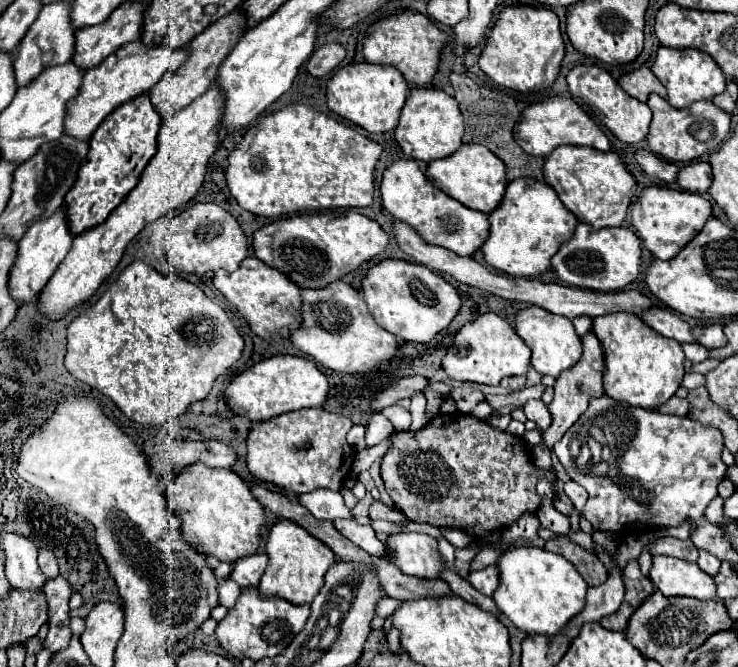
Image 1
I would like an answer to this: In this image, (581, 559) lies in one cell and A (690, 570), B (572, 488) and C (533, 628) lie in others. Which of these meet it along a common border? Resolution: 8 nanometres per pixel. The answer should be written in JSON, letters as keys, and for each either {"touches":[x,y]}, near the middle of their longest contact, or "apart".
{"A":"apart","B":"apart","C":{"touches":[570,563]}}

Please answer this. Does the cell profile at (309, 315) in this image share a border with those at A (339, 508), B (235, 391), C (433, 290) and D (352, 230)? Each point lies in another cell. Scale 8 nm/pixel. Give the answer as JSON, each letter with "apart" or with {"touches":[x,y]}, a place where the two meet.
{"A":"apart","B":{"touches":[312,360]},"C":{"touches":[375,319]},"D":{"touches":[323,286]}}

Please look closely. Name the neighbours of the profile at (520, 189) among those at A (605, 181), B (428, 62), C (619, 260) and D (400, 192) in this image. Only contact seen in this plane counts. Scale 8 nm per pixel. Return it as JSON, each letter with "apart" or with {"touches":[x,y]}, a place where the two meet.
{"A":{"touches":[561,200]},"B":"apart","C":{"touches":[562,244]},"D":{"touches":[488,231]}}

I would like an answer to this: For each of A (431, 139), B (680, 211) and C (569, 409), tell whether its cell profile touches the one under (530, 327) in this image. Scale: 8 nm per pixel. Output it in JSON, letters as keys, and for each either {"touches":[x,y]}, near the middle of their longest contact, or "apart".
{"A":"apart","B":"apart","C":{"touches":[577,361]}}

